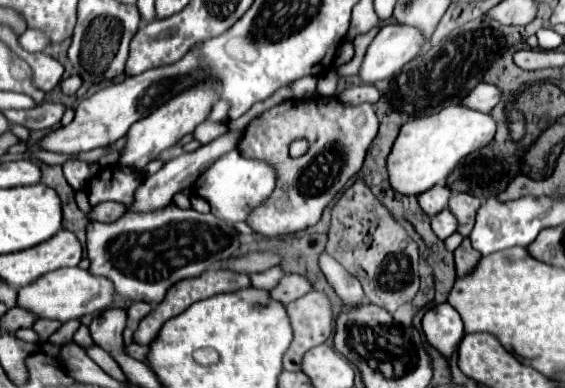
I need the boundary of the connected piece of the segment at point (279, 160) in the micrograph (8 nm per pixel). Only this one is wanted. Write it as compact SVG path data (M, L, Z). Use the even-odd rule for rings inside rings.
M312 98L312 100L286 100L268 112L254 118L248 128L244 130L244 136L240 140L240 154L246 158L256 158L262 162L268 162L276 170L276 190L260 204L252 214L248 214L246 224L260 236L284 236L294 234L300 230L306 230L314 226L322 210L328 206L328 202L344 188L344 184L362 168L364 156L368 146L372 144L374 136L378 134L378 118L372 108L372 104L360 104L360 106L344 106L338 98ZM296 138L306 138L310 142L310 150L302 158L290 158L288 146Z

